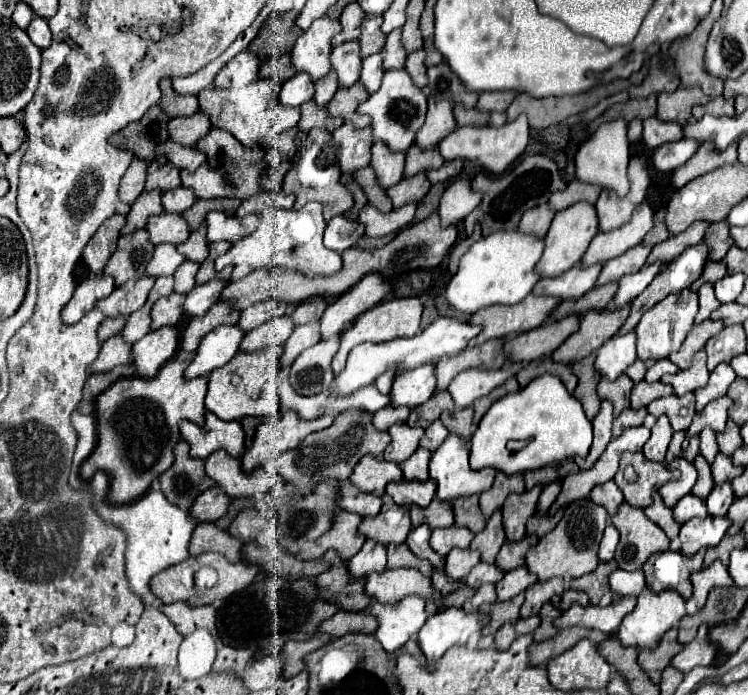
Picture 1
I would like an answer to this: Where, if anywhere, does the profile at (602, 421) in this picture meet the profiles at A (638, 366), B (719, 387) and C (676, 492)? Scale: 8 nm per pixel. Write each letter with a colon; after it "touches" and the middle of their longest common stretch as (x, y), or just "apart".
A: apart
B: apart
C: apart

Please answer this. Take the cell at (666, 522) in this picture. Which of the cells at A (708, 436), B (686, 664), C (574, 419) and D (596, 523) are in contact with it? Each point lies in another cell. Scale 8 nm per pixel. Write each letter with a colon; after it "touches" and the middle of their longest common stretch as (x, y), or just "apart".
A: apart
B: apart
C: apart
D: apart

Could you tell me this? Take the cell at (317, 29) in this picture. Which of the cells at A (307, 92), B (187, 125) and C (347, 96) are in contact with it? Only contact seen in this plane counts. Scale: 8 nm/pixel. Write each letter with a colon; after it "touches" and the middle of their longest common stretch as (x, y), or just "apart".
A: touches (308, 73)
B: apart
C: apart

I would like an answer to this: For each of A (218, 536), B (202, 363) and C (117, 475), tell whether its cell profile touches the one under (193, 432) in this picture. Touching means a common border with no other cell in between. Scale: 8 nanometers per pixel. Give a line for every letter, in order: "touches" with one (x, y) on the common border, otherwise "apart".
A: apart
B: apart
C: touches (191, 421)

